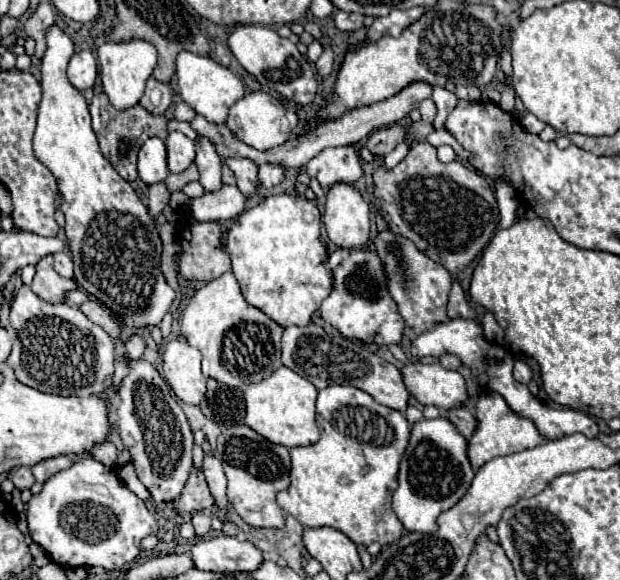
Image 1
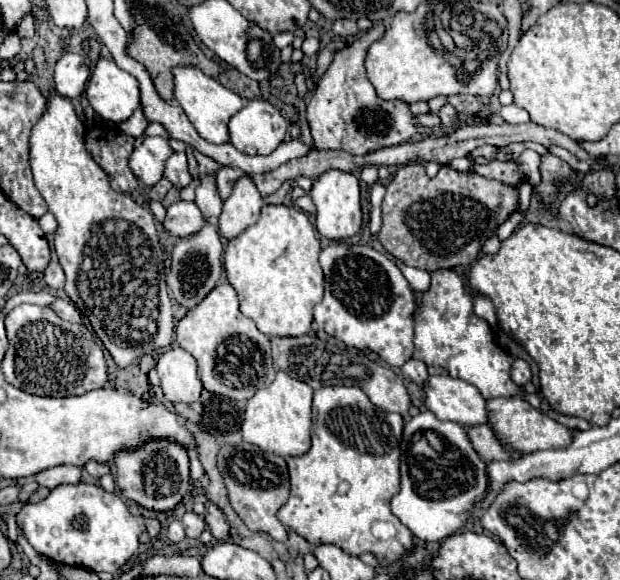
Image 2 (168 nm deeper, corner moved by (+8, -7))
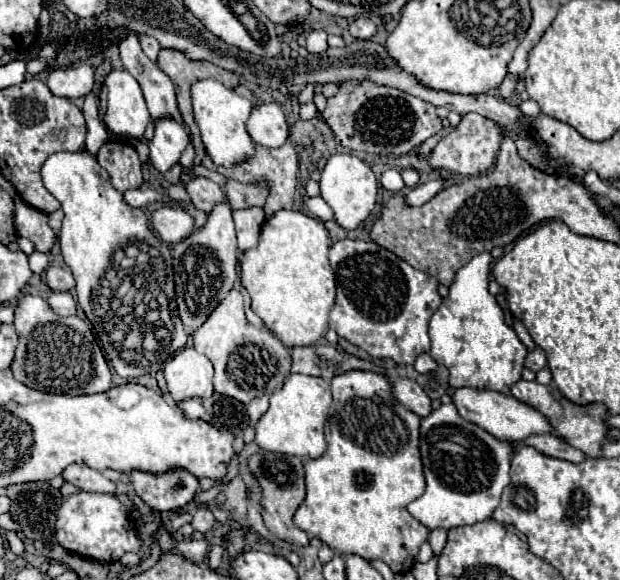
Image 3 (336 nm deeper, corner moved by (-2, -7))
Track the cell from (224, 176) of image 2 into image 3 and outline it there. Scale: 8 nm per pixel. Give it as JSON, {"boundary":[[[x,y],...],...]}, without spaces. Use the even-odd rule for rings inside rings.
{"boundary":[[[227,180],[223,186],[227,200],[231,204],[231,210],[239,208],[263,208],[265,198],[267,198],[267,188],[263,186],[253,186],[253,184],[241,184],[237,180]]]}

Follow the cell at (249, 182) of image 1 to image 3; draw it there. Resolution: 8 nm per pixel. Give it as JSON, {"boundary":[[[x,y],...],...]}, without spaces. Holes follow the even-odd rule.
{"boundary":[[[243,208],[233,212],[233,222],[237,230],[237,246],[239,246],[239,252],[243,254],[245,250],[257,244],[261,224],[265,222],[265,214],[261,208]]]}

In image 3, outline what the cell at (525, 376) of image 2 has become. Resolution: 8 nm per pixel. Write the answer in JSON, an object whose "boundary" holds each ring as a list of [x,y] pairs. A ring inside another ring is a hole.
{"boundary":[[[535,348],[535,350],[531,350],[531,352],[527,354],[527,358],[525,358],[525,368],[533,370],[533,372],[539,372],[539,370],[545,368],[545,366],[547,366],[547,358],[545,358],[545,352],[543,352],[541,348]]]}

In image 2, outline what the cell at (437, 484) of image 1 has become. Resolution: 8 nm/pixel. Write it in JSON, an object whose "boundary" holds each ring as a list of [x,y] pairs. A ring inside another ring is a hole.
{"boundary":[[[429,410],[411,418],[401,438],[401,490],[391,500],[391,512],[423,542],[441,542],[459,532],[473,504],[487,490],[485,462],[473,450],[465,428],[443,422]]]}

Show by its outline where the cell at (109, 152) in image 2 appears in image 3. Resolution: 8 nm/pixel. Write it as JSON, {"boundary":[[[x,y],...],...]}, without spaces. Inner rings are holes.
{"boundary":[[[107,142],[97,156],[97,162],[109,172],[113,188],[125,192],[143,184],[141,160],[133,146],[125,142]]]}

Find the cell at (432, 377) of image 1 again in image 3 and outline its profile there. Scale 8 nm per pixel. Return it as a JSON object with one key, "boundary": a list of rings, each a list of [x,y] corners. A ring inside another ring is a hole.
{"boundary":[[[459,388],[453,394],[453,404],[457,406],[457,410],[459,410],[459,414],[463,418],[467,418],[469,422],[475,422],[477,426],[487,430],[495,438],[511,442],[511,444],[521,442],[521,440],[525,440],[525,438],[529,438],[533,434],[549,434],[553,430],[547,416],[543,416],[533,406],[513,398],[511,394],[501,394],[501,392],[495,392],[495,390]]]}

